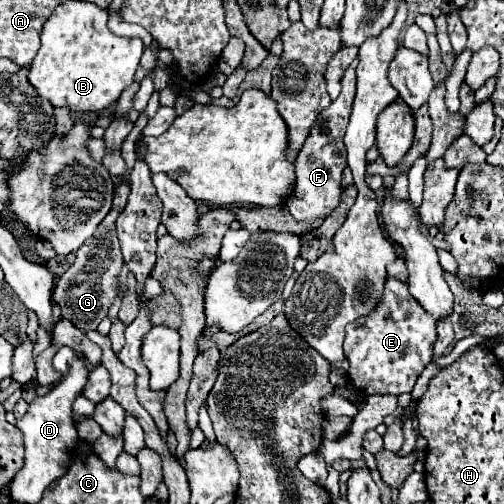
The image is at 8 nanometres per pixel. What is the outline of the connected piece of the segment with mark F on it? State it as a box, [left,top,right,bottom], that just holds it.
[286,60,358,220]

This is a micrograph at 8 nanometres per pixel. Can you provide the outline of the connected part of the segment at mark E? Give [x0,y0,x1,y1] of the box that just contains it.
[344,276,436,394]

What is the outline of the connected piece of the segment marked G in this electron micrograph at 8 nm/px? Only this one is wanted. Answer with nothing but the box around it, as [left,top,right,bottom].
[54,182,130,330]

